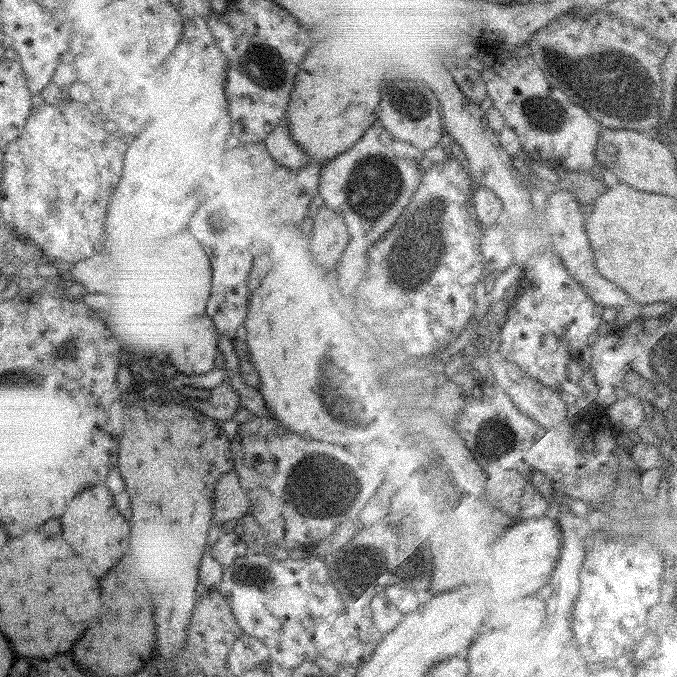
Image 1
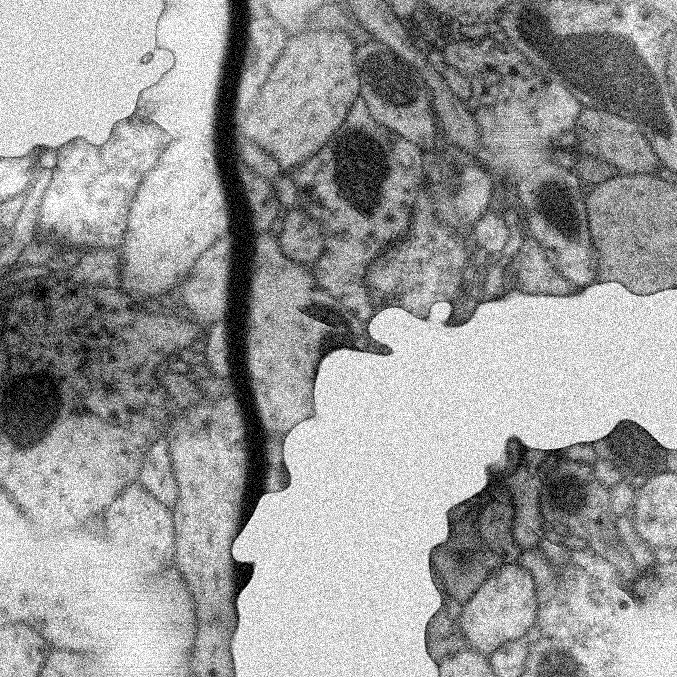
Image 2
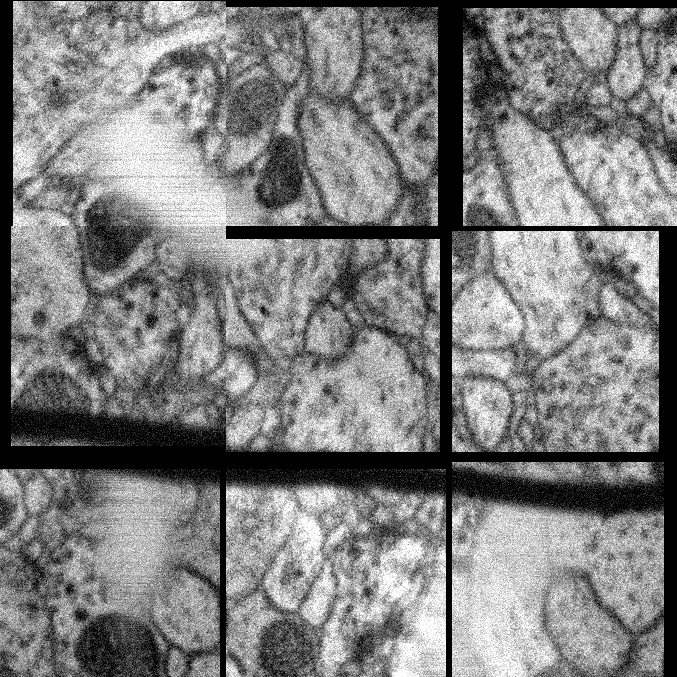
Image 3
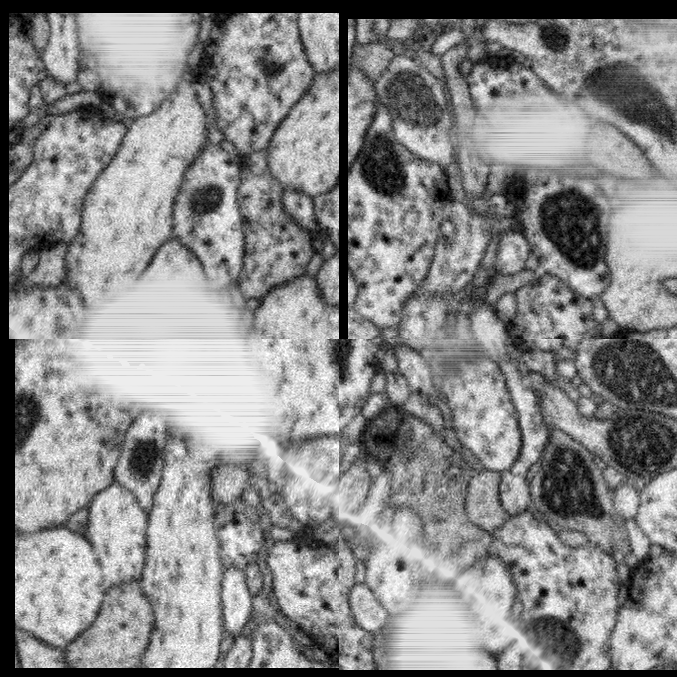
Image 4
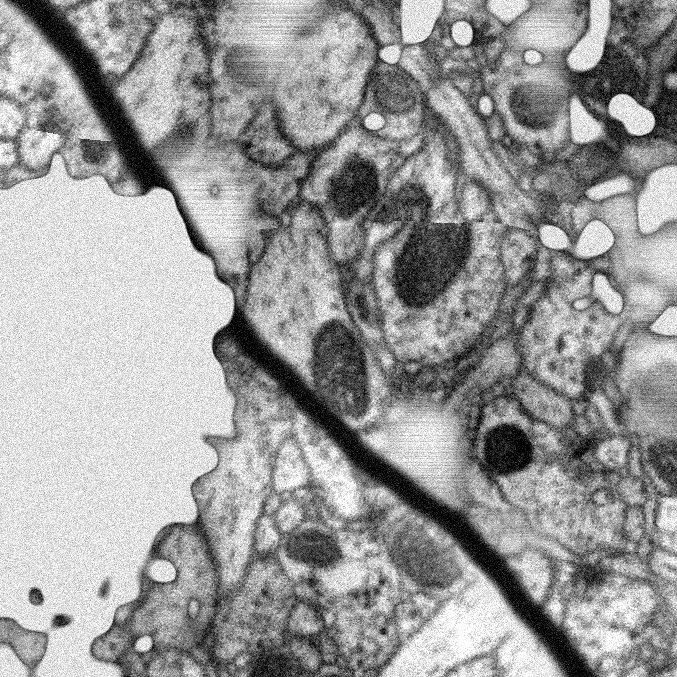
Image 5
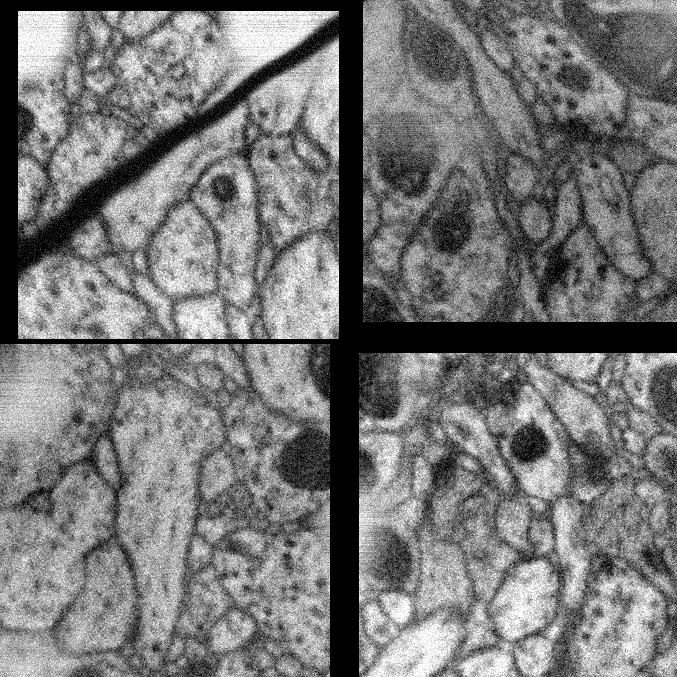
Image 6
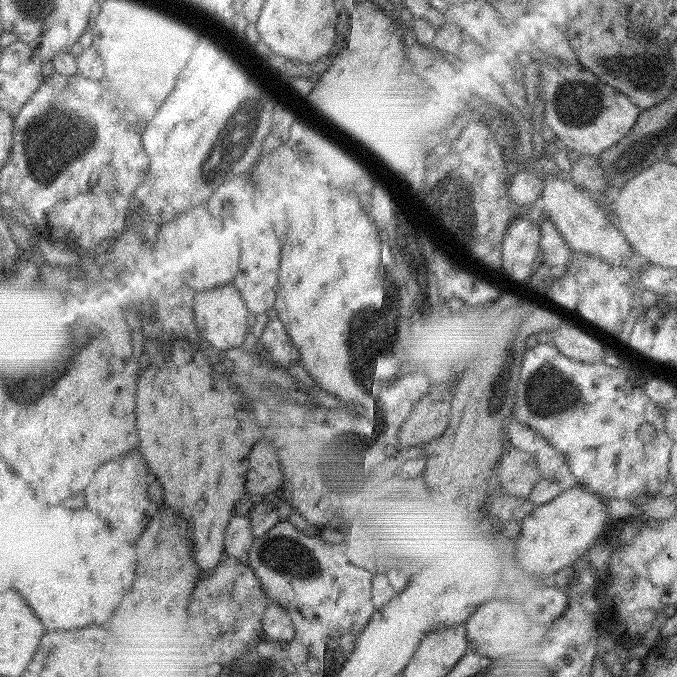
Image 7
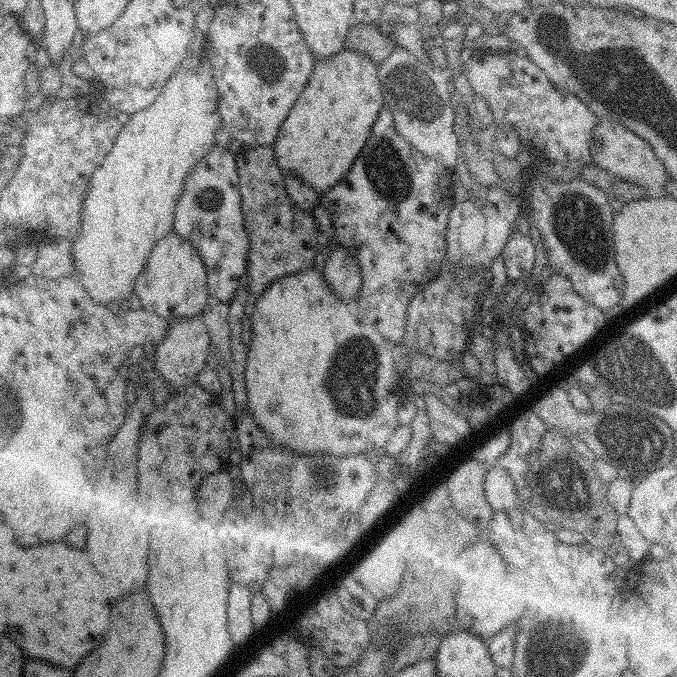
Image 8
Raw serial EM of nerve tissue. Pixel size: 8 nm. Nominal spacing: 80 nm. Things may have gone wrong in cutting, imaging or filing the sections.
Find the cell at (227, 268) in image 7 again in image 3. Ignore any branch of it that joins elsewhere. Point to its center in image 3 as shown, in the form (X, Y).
(482, 316)

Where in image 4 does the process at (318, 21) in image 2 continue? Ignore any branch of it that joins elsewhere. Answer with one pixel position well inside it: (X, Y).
(373, 60)

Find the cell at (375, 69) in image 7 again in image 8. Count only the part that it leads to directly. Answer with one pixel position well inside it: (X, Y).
(332, 122)

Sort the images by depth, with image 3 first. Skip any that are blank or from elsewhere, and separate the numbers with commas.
3, 4, 8, 2, 6, 1, 5, 7

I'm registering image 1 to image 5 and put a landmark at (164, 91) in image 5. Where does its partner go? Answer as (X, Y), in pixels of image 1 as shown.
(192, 89)

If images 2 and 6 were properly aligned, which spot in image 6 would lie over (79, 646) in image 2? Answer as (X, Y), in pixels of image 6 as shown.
(20, 629)

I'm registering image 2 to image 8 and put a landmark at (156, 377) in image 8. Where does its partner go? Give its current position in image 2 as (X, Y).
(197, 382)

